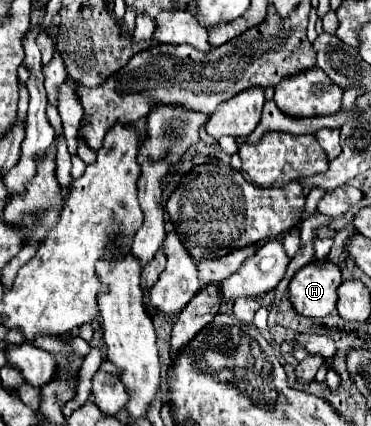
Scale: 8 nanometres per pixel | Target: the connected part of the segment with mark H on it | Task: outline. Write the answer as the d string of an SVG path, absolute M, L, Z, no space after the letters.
M317 260L301 270L289 282L289 300L297 314L317 318L327 316L337 304L337 286L341 284L339 268L329 260Z

